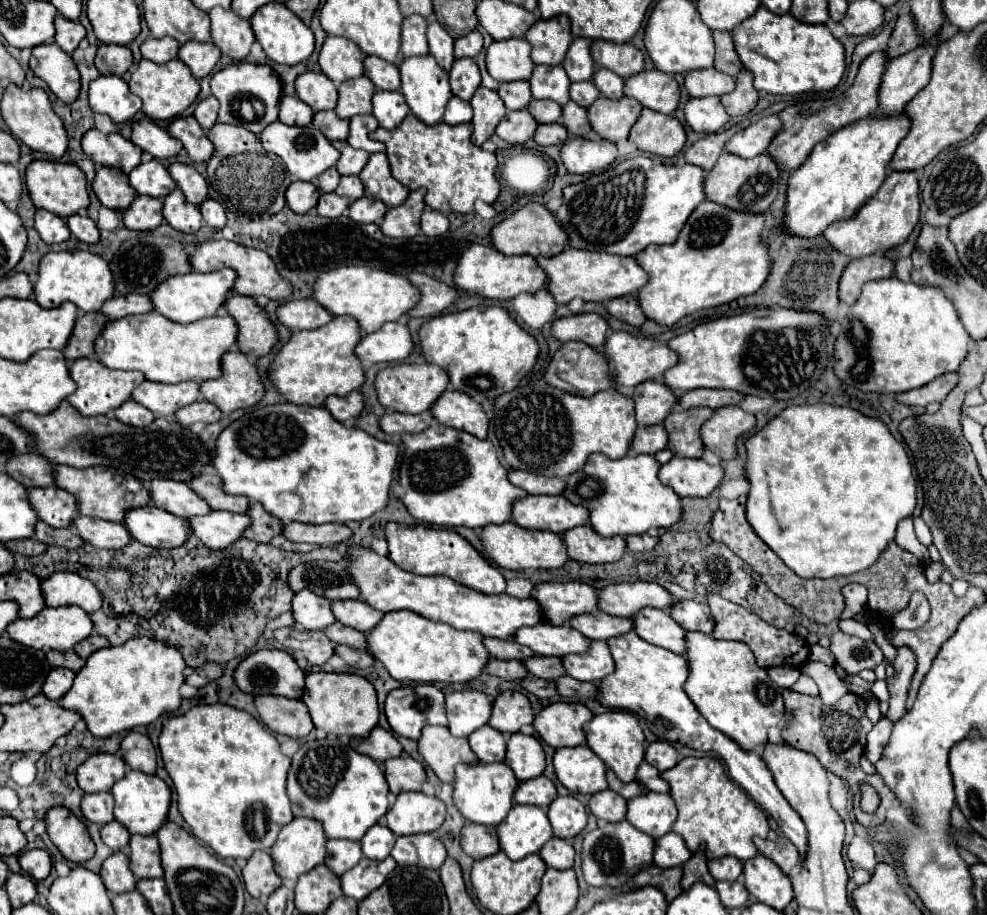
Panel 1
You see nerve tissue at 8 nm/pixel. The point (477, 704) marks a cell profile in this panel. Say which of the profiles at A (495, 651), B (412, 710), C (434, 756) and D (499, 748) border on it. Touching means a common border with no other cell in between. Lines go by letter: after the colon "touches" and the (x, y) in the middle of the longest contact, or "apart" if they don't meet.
A: apart
B: touches (445, 709)
C: touches (454, 735)
D: touches (476, 729)

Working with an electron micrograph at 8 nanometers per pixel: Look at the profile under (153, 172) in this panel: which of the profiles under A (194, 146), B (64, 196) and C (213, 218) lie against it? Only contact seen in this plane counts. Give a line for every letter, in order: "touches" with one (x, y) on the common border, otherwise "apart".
A: apart
B: apart
C: apart

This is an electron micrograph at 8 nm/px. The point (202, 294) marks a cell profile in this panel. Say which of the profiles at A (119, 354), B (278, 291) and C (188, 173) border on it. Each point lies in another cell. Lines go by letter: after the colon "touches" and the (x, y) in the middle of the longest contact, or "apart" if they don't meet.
A: touches (184, 323)
B: touches (219, 270)
C: apart

